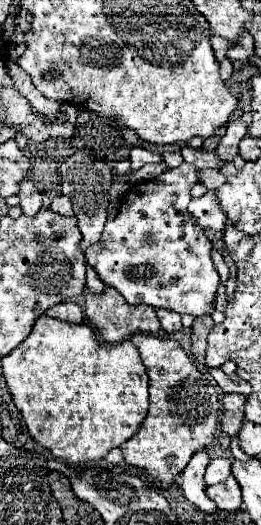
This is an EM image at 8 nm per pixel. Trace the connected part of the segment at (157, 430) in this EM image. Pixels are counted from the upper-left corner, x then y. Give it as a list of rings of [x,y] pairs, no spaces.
[[[135,334],[131,342],[137,346],[149,374],[149,412],[139,432],[121,446],[123,460],[135,468],[147,470],[155,480],[169,484],[183,472],[193,454],[207,450],[213,442],[219,416],[219,394],[215,382],[199,372],[175,340]]]

